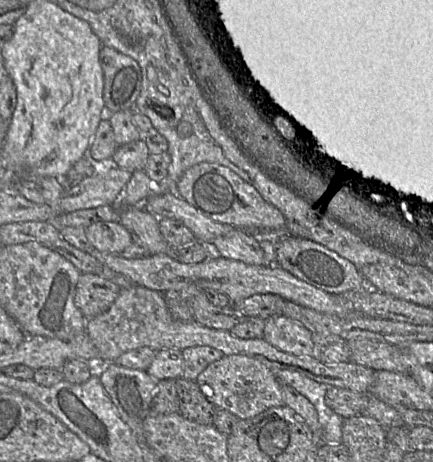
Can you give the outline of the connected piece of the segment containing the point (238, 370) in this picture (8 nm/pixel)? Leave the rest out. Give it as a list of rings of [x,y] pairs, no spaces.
[[[224,355],[209,364],[195,382],[217,409],[227,410],[240,420],[253,418],[271,407],[284,405],[282,384],[273,371],[248,356]]]

